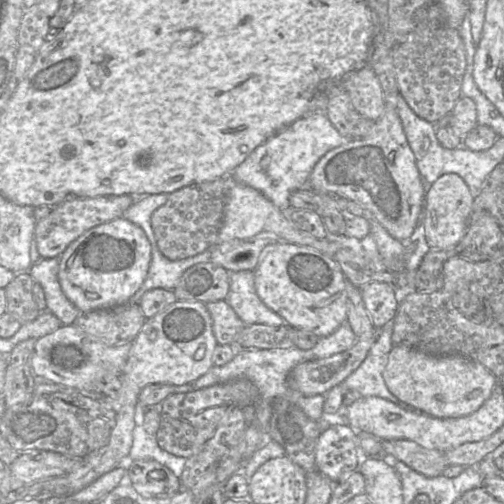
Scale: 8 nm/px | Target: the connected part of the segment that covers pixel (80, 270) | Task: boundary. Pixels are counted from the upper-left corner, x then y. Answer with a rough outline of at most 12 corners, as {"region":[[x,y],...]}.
{"region":[[122,217],[59,256],[58,280],[80,312],[128,304],[151,244]]}

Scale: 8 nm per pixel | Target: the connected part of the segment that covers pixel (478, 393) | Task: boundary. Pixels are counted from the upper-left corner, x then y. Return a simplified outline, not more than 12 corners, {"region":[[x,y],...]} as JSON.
{"region":[[397,345],[388,390],[436,418],[476,412],[496,377],[461,355]]}

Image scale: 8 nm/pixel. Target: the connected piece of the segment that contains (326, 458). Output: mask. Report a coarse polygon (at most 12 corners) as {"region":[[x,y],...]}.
{"region":[[328,426],[317,439],[316,469],[333,484],[367,458],[357,431]]}

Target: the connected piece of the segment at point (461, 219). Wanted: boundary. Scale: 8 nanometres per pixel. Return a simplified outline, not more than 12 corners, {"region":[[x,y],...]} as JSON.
{"region":[[455,173],[426,185],[420,224],[430,249],[466,235],[474,196]]}

